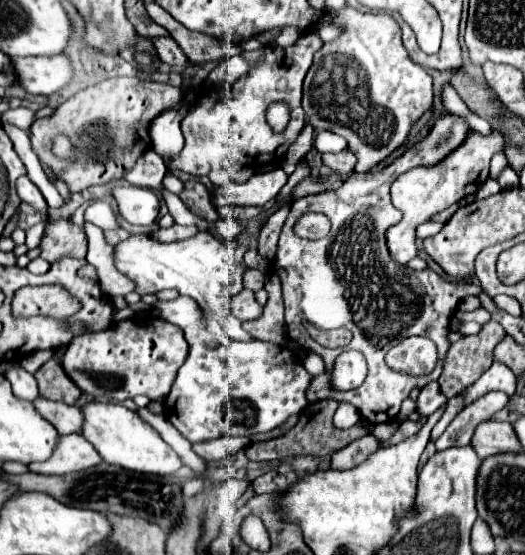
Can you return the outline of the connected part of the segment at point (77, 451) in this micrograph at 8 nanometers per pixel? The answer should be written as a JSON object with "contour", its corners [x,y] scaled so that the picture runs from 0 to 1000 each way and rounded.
{"contour":[[[156,780],[114,787],[103,820],[80,834],[57,834],[53,845],[80,856],[126,856],[190,838],[190,816],[156,787]]]}

